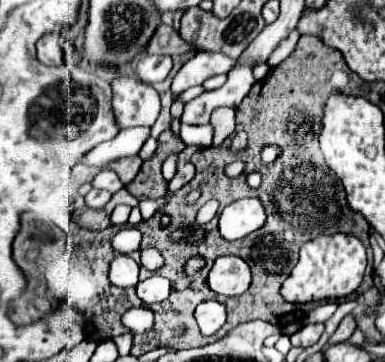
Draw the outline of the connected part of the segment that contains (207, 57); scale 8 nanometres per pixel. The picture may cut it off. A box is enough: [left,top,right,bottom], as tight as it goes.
[172,51,236,95]

